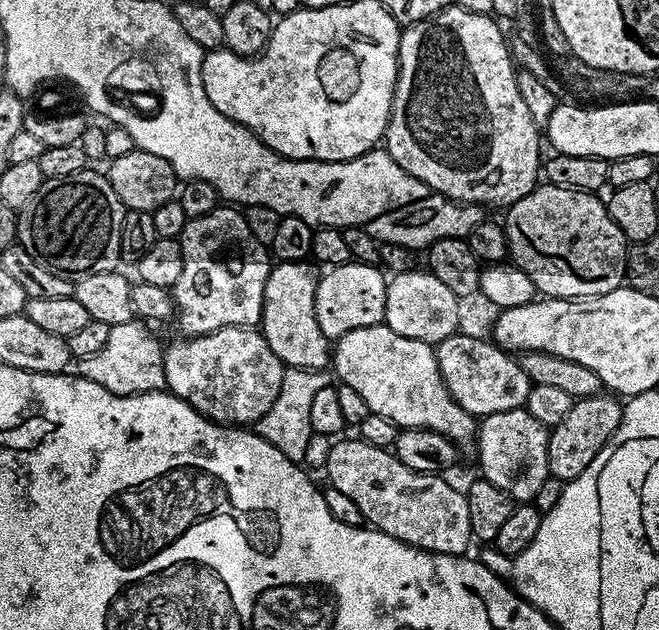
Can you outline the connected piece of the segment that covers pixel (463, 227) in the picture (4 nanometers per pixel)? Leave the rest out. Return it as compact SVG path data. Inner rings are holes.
M429 194L421 200L411 200L401 208L378 214L378 218L371 220L366 227L379 245L397 244L413 250L424 250L442 238L467 238L474 226L478 226L484 219L486 212L479 204L459 204L448 196Z

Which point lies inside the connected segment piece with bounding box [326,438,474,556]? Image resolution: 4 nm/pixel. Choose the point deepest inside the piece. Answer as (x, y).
(418, 508)

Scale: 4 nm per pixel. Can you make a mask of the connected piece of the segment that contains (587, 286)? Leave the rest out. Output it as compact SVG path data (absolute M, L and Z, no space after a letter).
M553 184L537 186L507 209L508 217L502 220L504 233L508 235L508 255L511 263L517 264L530 274L537 293L544 298L558 300L582 300L621 287L625 283L626 258L629 241L618 230L614 218L610 218L607 203L599 195L578 190L566 190Z

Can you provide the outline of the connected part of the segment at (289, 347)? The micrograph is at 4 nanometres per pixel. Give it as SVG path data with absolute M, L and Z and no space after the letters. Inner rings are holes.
M281 260L273 263L268 270L266 290L264 291L264 314L262 331L266 342L270 342L270 350L278 354L278 358L289 368L327 369L330 364L330 341L318 330L318 318L314 314L314 298L316 297L317 273L312 273L313 265L298 260Z

